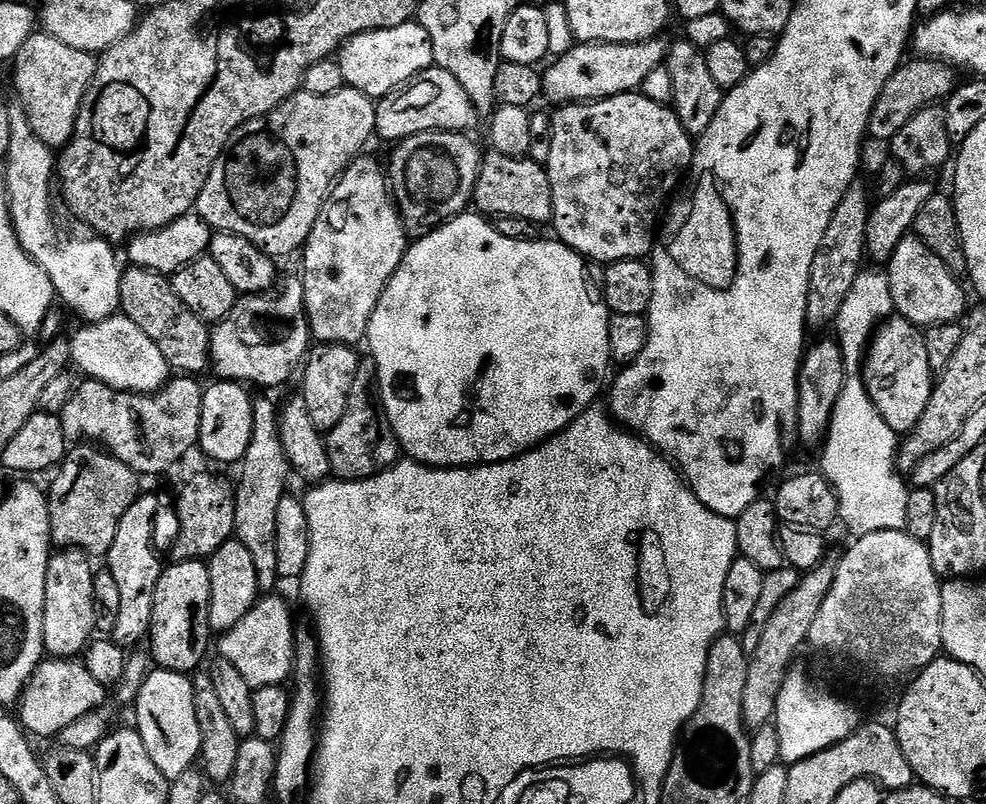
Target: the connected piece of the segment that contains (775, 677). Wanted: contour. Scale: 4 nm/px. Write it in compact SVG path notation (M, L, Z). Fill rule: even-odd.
M828 558L816 568L803 573L798 586L794 586L794 590L790 590L790 594L782 598L778 610L770 614L770 622L766 622L762 630L758 650L754 650L754 654L748 658L746 691L742 698L742 718L749 730L773 723L778 706L778 694L782 694L782 686L786 682L788 673L793 671L792 662L800 647L808 644L810 626L814 626L814 618L818 618L818 610L822 610L822 602L826 602L826 594L830 592L830 586L834 586L836 565L835 559Z

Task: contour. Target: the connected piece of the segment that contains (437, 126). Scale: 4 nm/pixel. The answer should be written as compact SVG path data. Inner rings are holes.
M435 66L418 73L412 83L394 89L376 104L376 136L391 142L399 142L423 132L468 134L473 131L471 128L475 126L476 120L476 107L474 102L470 102L470 94L462 90L462 82L458 82L454 74Z

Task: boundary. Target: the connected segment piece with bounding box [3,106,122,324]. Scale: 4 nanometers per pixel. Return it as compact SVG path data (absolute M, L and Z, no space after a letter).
M19 106L9 107L10 150L6 167L8 209L12 215L12 229L16 231L22 250L35 264L42 266L52 283L53 293L69 313L81 316L84 324L97 324L120 312L121 265L116 265L116 252L103 236L67 236L56 225L52 209L56 161L53 149L43 144L30 130L28 115Z

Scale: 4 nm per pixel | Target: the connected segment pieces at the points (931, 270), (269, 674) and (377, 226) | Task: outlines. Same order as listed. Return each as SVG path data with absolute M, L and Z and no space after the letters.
M909 238L898 242L886 265L886 275L895 311L911 324L950 324L959 321L969 307L968 300L960 289L961 281L949 270L946 262L942 262L942 258L938 258L938 254L931 252L921 240Z
M270 594L259 599L254 607L252 607L228 632L223 633L220 637L220 653L221 659L230 662L232 666L236 666L238 672L242 674L247 684L254 690L262 686L284 684L287 677L291 677L294 670L294 623L292 624L292 616L288 613L288 608L284 605L284 600L280 594Z
M361 154L344 169L344 172L333 183L327 200L324 201L324 207L320 210L320 218L316 221L315 226L310 230L308 241L304 243L302 249L302 257L304 256L304 272L302 271L302 279L304 282L304 305L308 311L308 325L312 328L312 335L321 344L350 344L359 345L367 337L368 327L370 326L370 318L374 314L374 310L378 306L378 302L382 298L382 294L386 290L386 286L390 282L390 278L398 270L398 266L403 262L405 254L410 247L410 237L404 229L404 219L400 216L400 212L396 209L396 201L393 200L390 191L390 181L386 175L386 168L383 163L380 164L374 157L369 154Z

